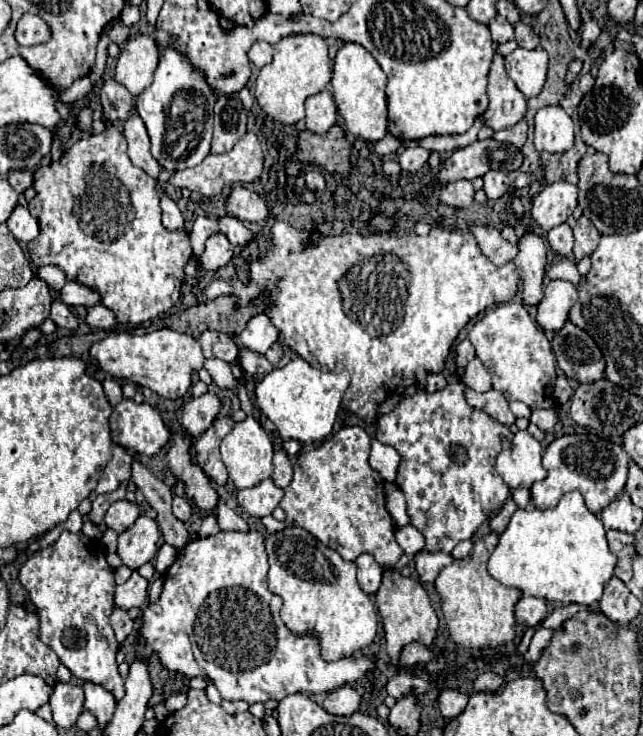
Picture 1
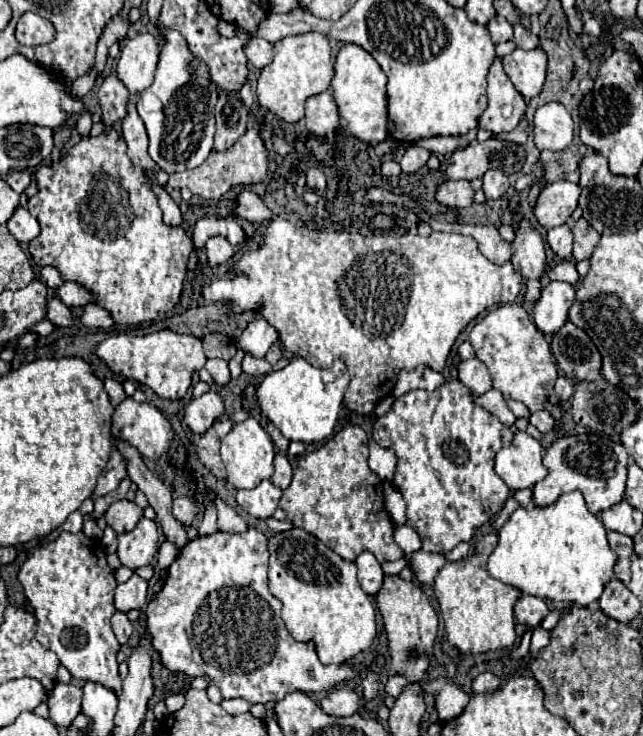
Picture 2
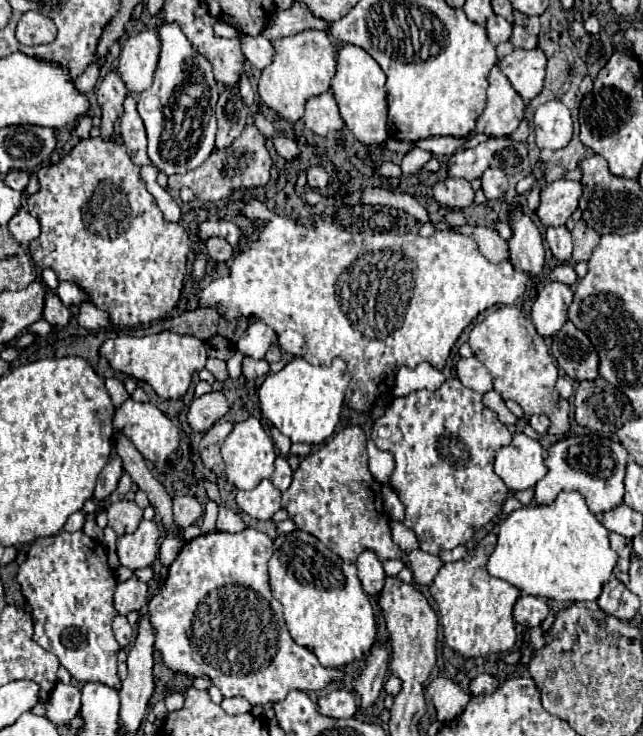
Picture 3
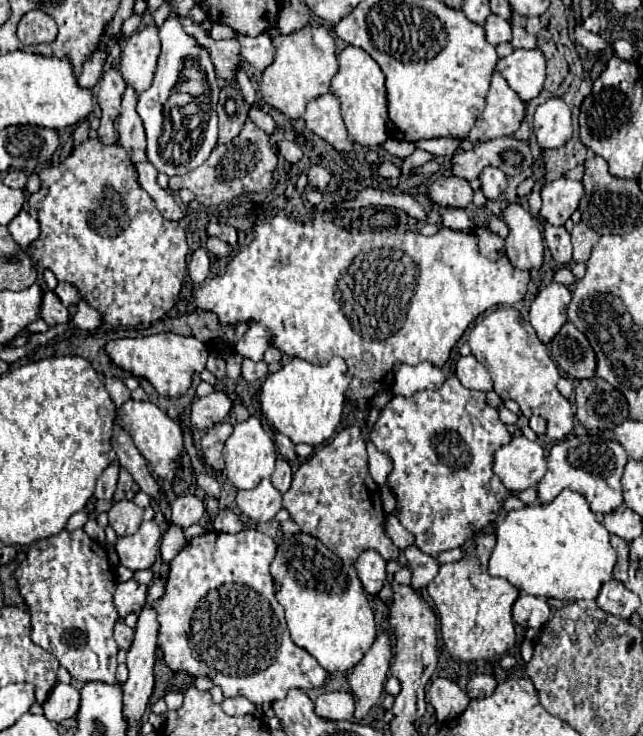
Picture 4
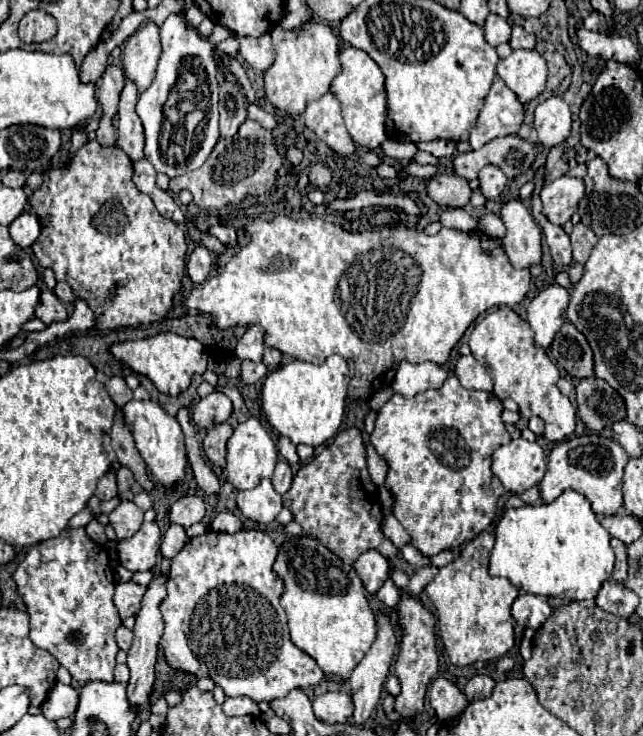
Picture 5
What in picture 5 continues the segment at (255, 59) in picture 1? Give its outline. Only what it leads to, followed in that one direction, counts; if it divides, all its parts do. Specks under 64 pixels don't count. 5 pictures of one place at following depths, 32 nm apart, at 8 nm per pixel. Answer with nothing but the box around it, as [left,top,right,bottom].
[238,34,274,70]

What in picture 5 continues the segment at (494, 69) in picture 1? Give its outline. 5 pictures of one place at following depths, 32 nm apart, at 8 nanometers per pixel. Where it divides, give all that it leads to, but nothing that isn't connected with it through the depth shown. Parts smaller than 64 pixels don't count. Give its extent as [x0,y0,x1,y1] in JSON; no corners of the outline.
[470,76,524,150]

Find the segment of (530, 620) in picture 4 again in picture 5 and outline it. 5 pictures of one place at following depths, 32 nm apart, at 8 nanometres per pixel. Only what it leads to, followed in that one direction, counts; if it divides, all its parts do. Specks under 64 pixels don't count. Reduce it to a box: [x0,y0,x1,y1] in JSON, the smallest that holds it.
[512,592,552,630]

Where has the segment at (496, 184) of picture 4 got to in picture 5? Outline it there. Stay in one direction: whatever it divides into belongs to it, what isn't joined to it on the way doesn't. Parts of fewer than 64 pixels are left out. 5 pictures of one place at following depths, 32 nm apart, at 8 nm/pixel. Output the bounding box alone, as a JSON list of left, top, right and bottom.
[478,166,508,200]

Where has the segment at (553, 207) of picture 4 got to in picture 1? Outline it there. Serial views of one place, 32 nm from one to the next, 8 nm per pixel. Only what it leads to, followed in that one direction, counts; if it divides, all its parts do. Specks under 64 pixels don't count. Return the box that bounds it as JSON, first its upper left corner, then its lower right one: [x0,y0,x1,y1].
[530,182,578,230]

